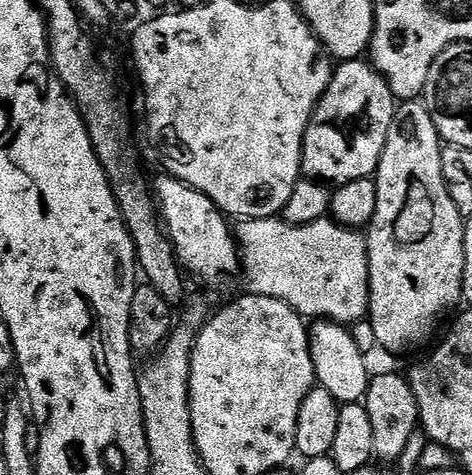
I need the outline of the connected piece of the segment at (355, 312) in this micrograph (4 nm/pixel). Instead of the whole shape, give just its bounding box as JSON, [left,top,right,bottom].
[236,217,370,325]

